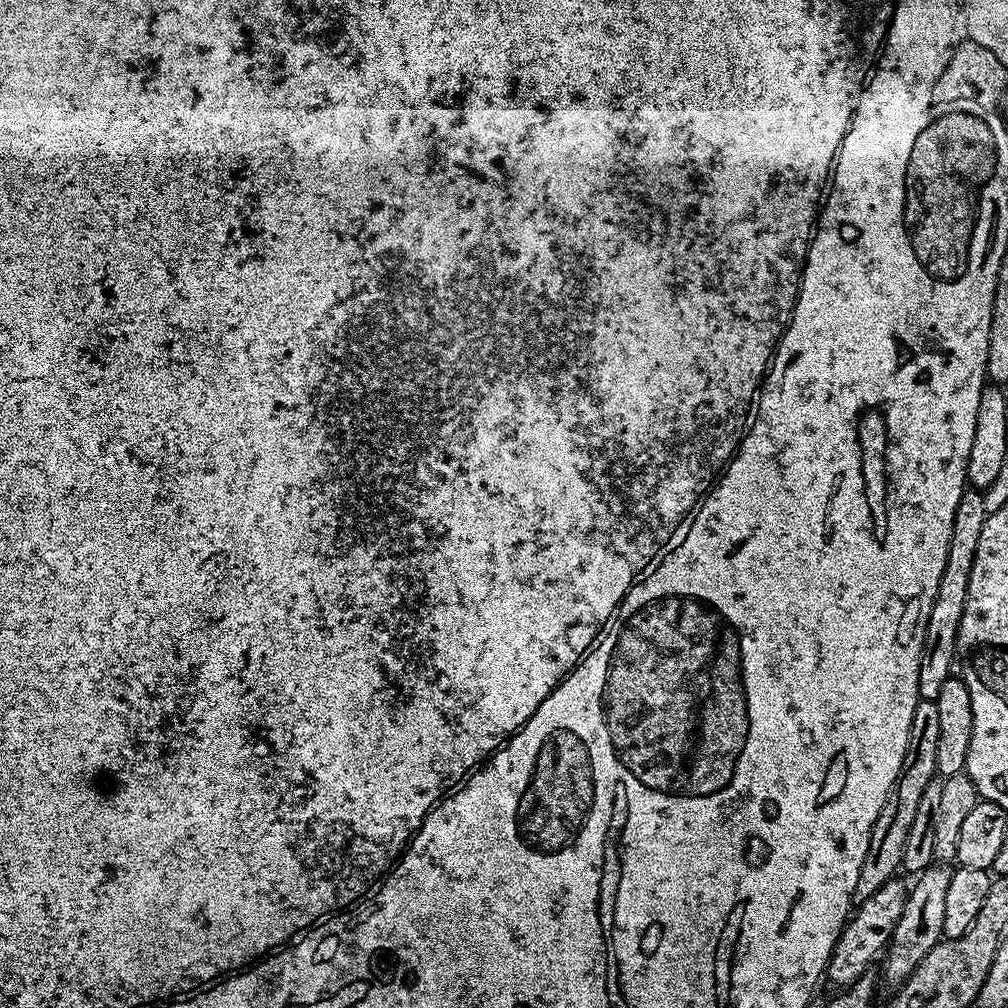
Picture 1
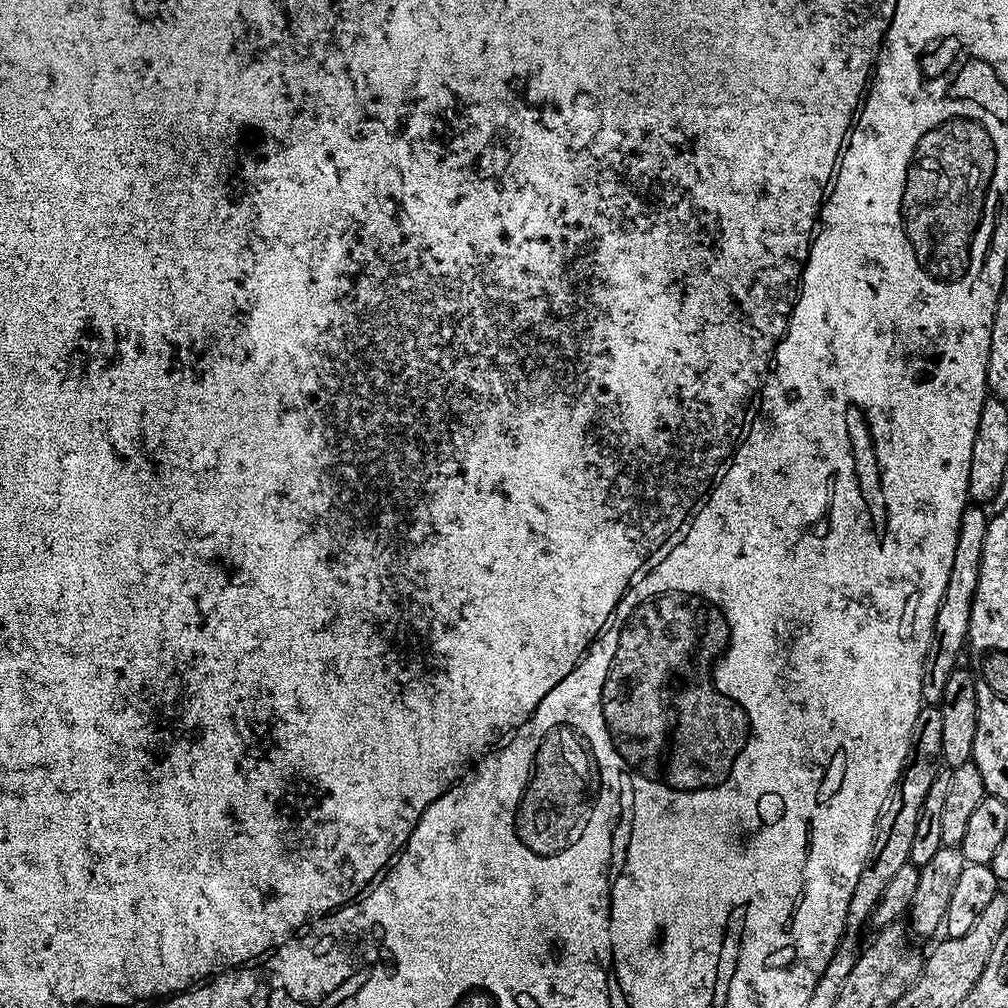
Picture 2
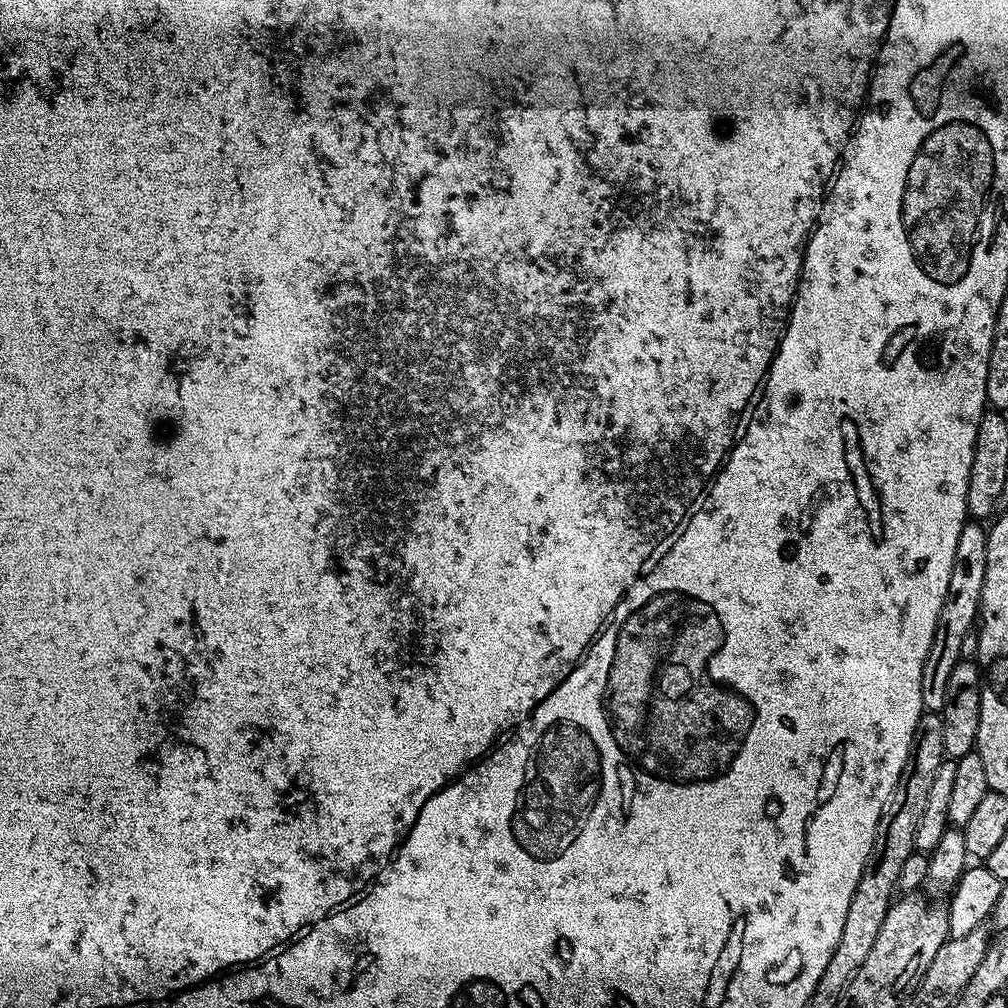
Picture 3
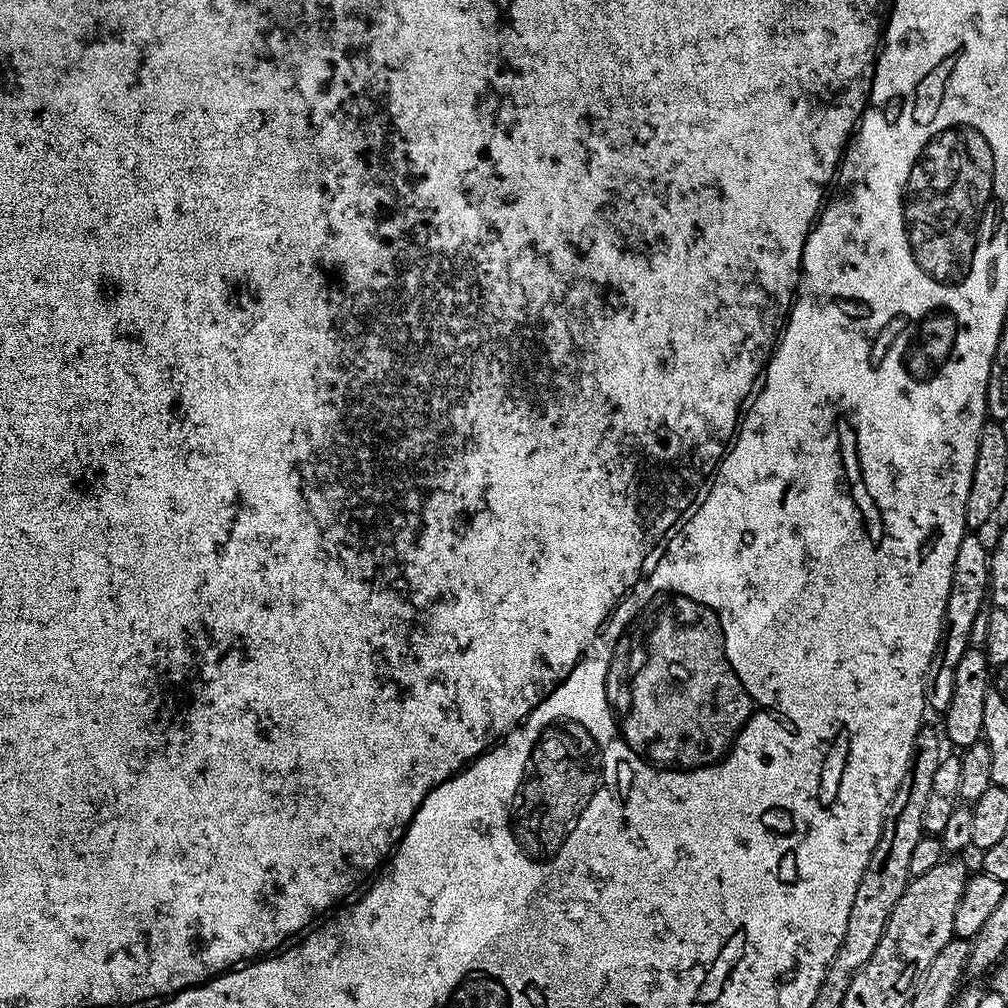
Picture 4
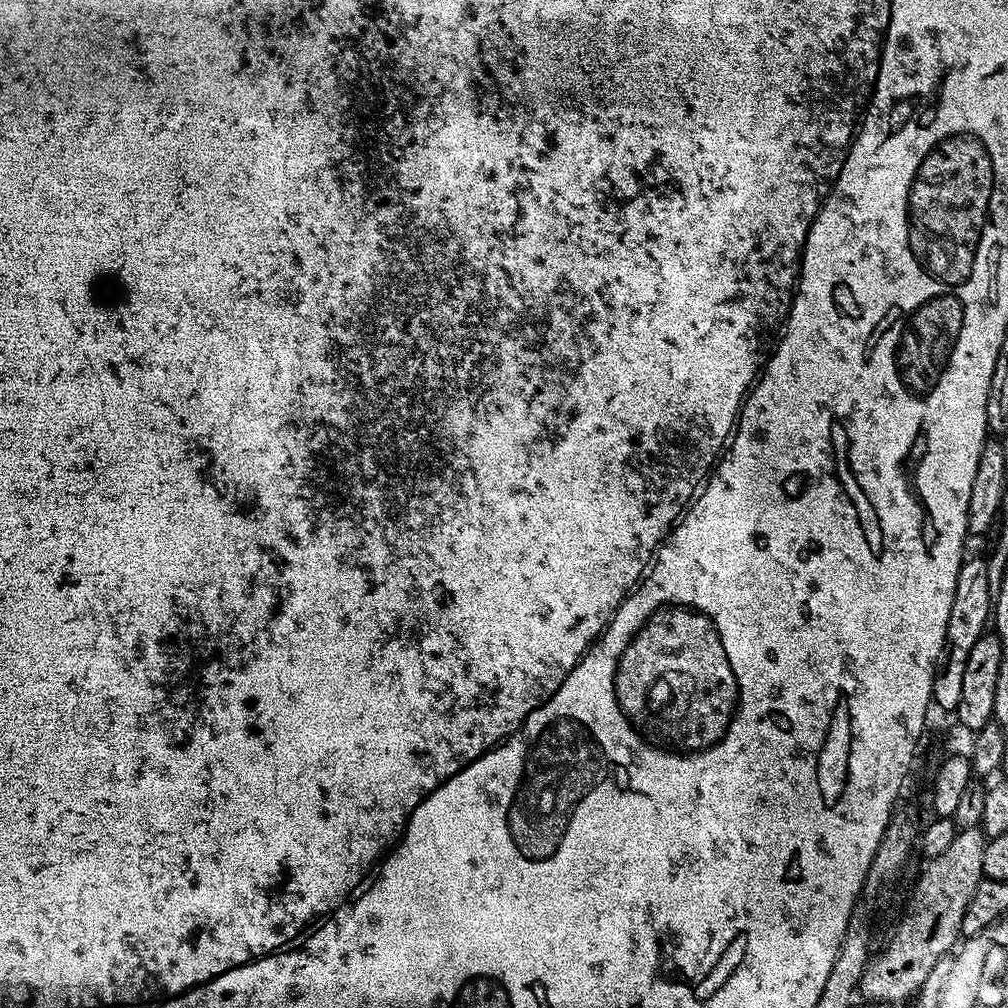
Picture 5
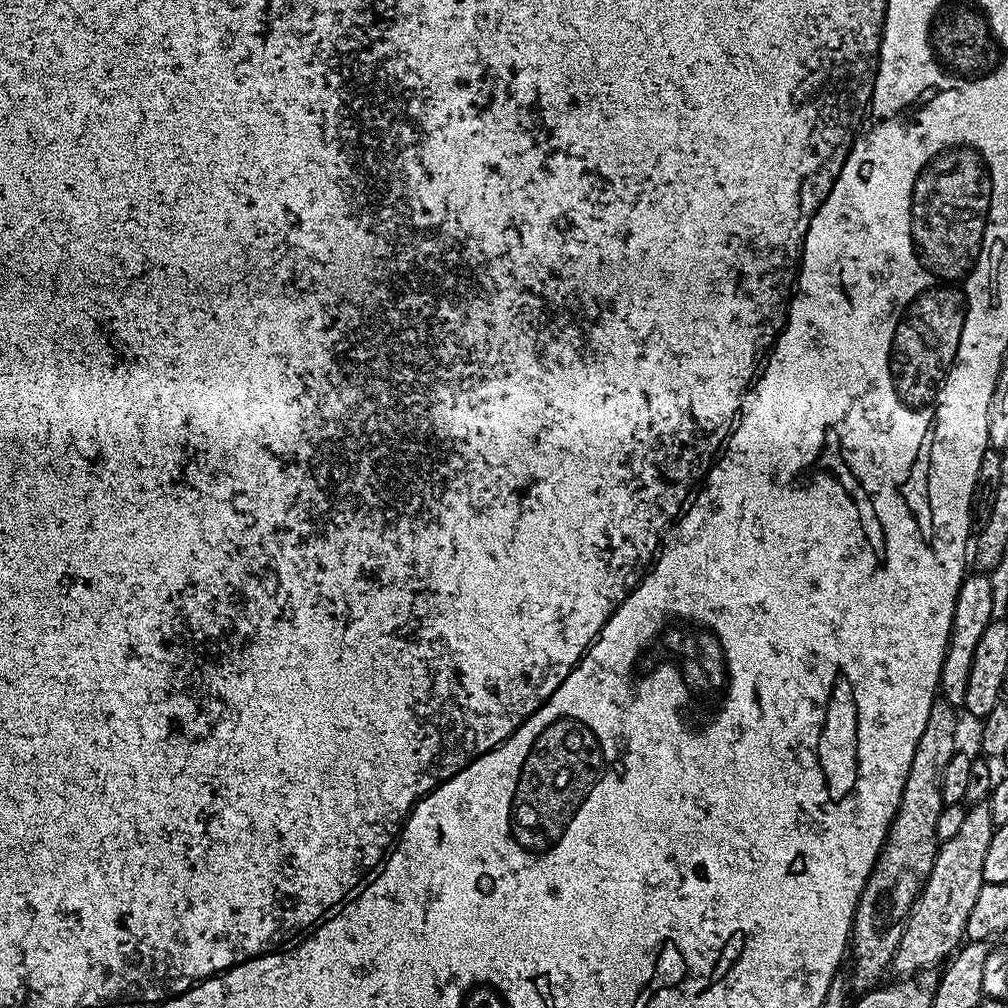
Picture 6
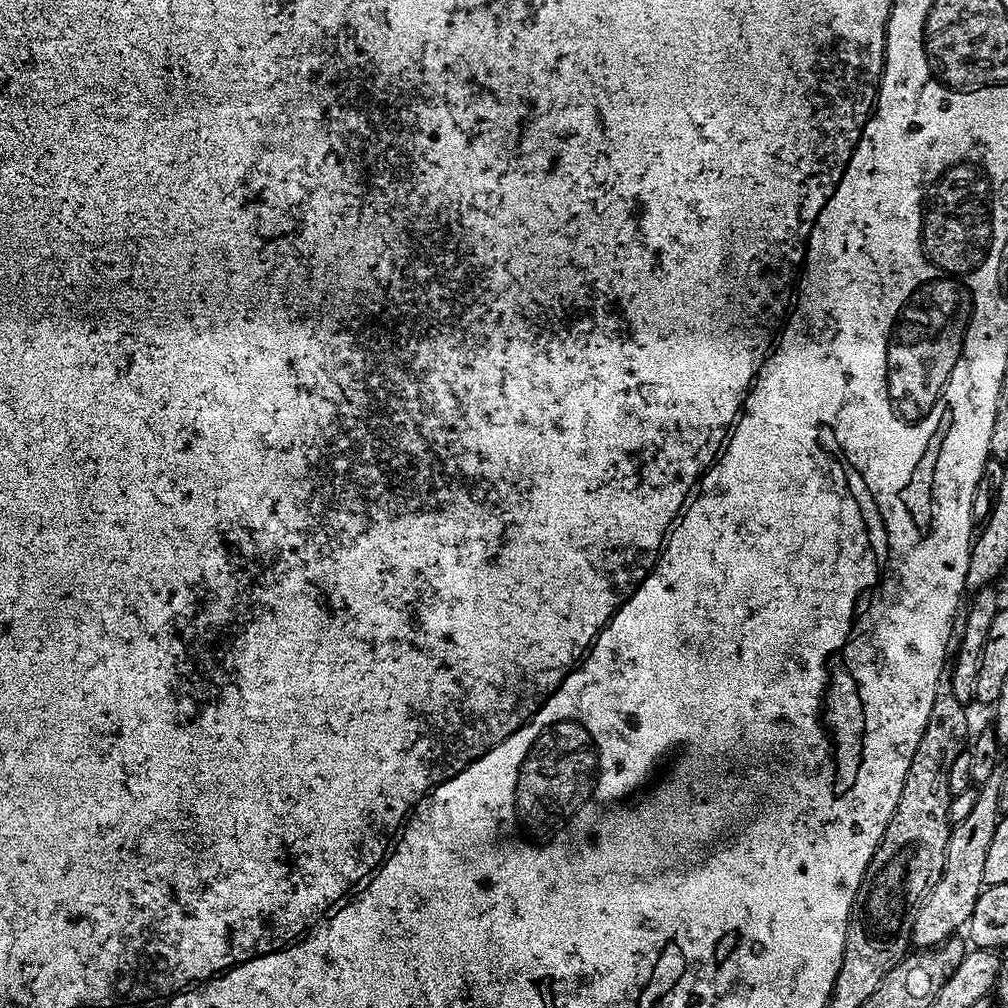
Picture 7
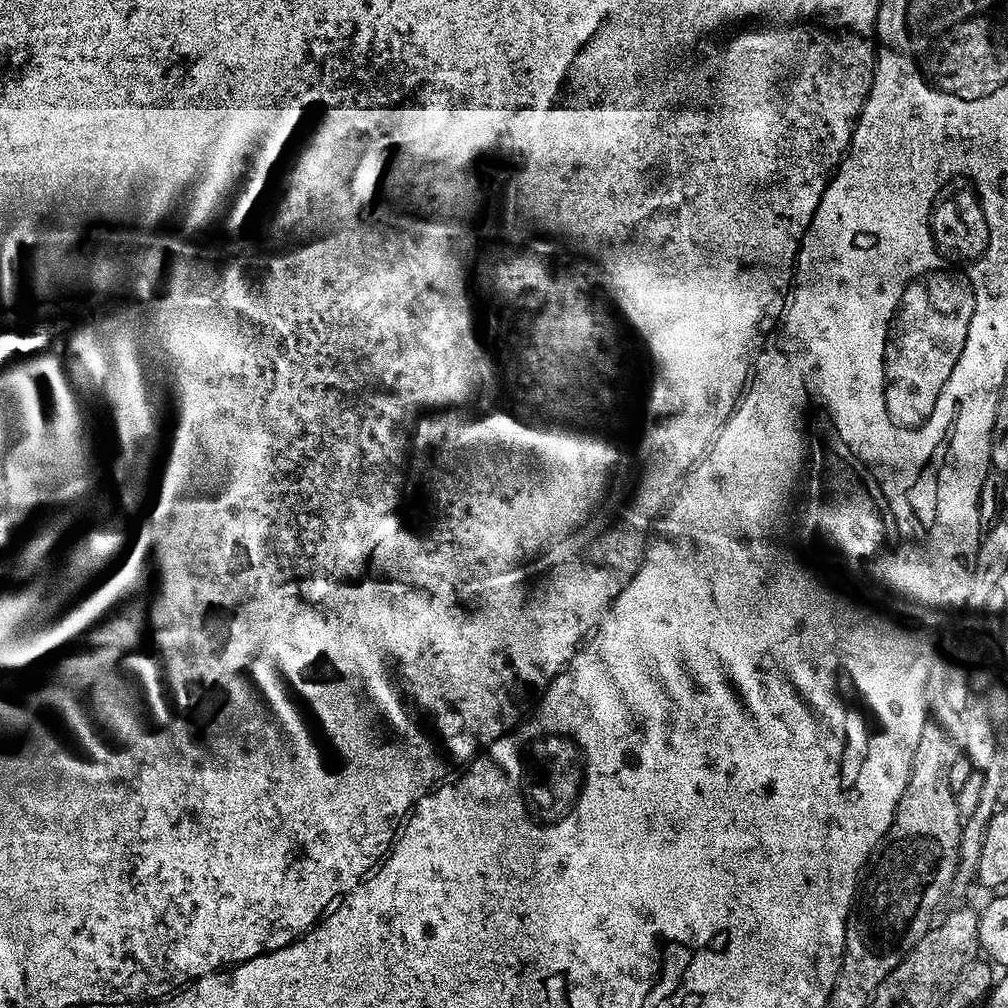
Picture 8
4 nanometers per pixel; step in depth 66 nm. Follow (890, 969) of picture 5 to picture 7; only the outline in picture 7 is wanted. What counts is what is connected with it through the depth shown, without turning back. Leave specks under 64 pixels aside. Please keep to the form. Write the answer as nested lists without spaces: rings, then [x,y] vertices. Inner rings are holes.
[[[994,771],[984,784],[979,785],[970,815],[962,818],[960,824],[951,825],[944,869],[938,882],[916,911],[916,920],[912,923],[912,944],[917,949],[935,948],[945,940],[953,939],[959,933],[956,931],[959,928],[961,931],[967,925],[974,910],[974,902],[978,902],[980,890],[985,887],[986,854],[990,854],[990,842],[994,842],[994,830],[1002,815],[998,806],[1000,783],[1002,775],[999,771]]]

